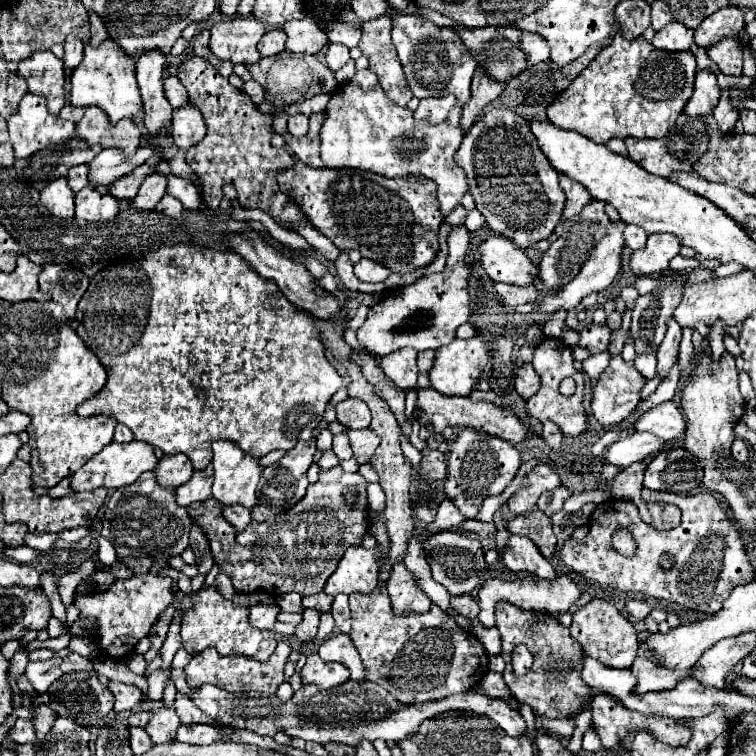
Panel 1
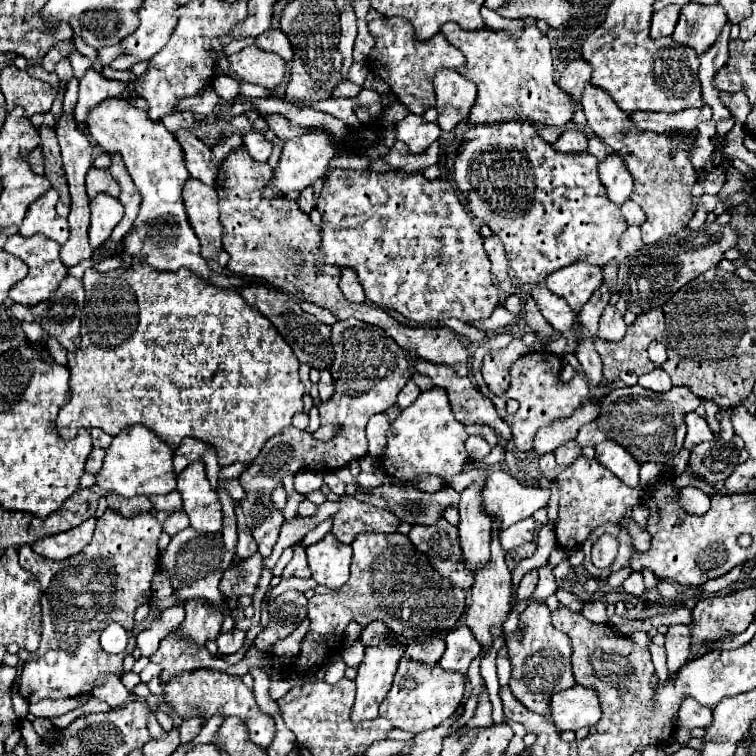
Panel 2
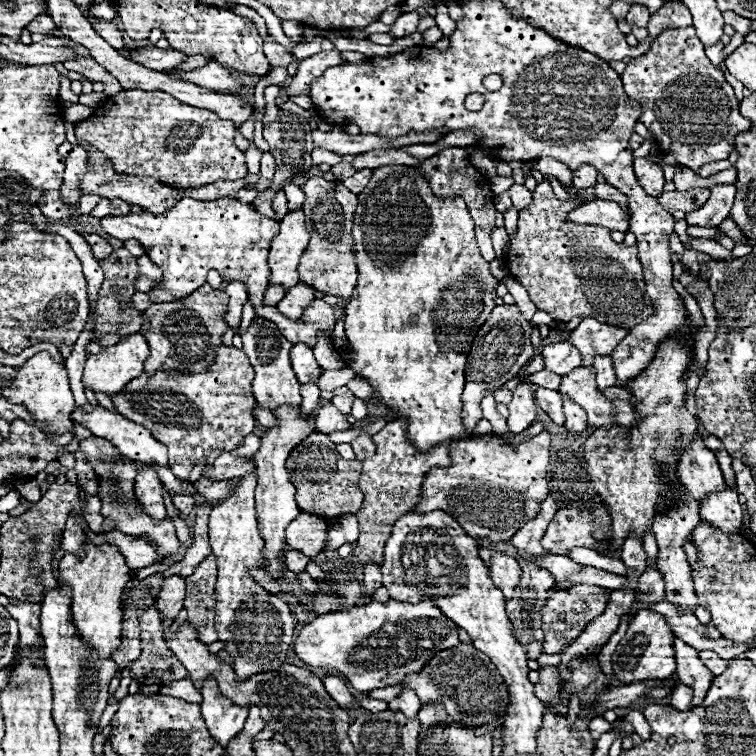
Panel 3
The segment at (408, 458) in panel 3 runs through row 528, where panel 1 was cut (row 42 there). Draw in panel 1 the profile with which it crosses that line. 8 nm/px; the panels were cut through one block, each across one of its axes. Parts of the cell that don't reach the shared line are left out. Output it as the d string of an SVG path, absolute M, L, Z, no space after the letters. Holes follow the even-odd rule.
M380 16L376 20L362 24L362 40L358 48L370 60L370 70L378 76L380 86L396 104L406 106L412 98L412 90L404 80L400 60L390 42L390 16Z

